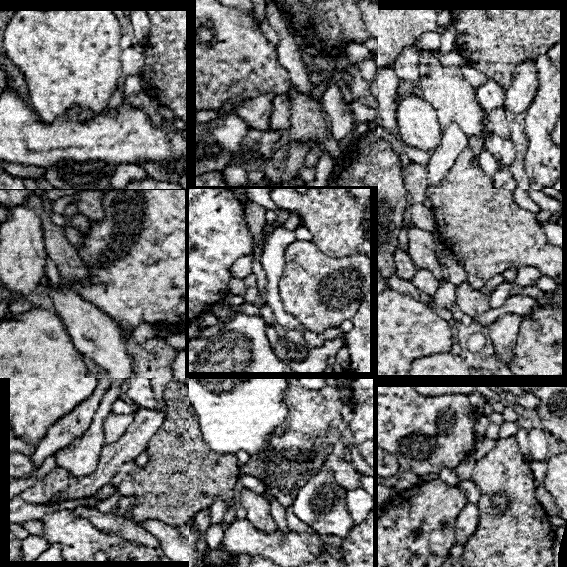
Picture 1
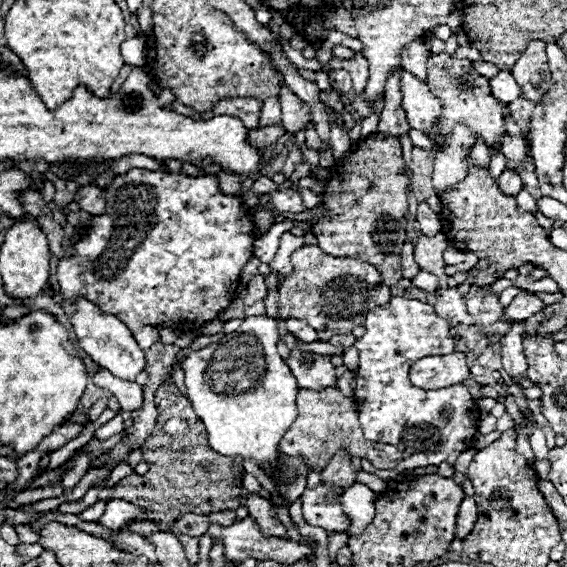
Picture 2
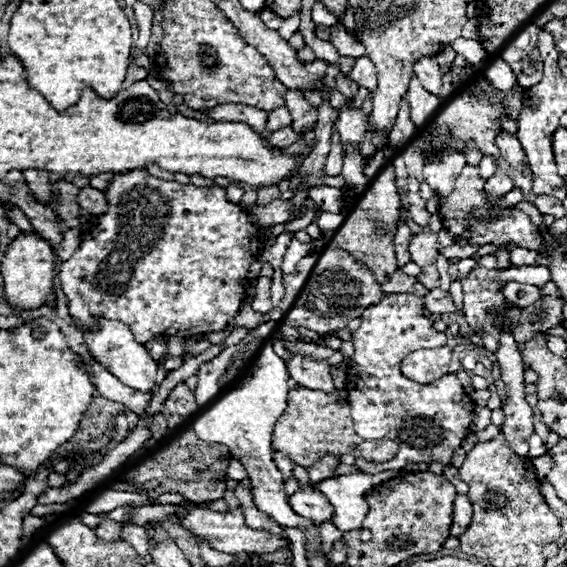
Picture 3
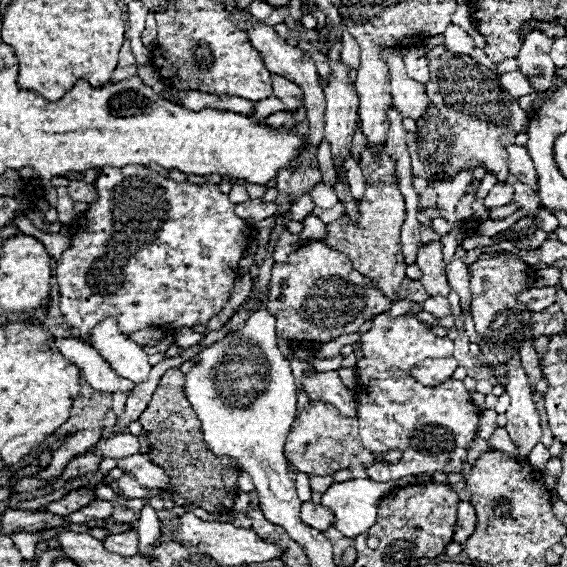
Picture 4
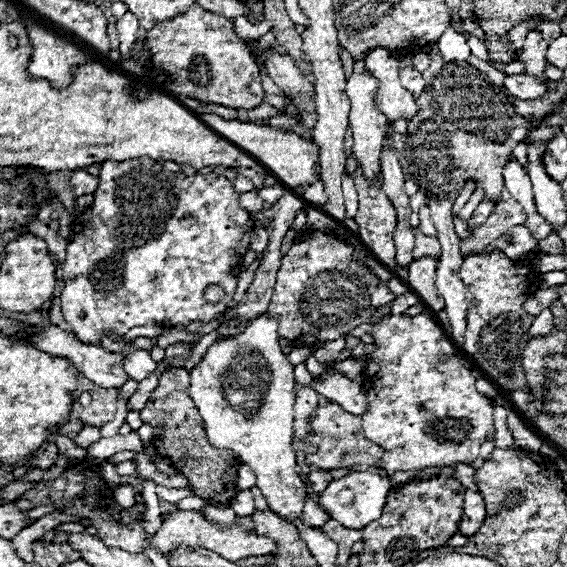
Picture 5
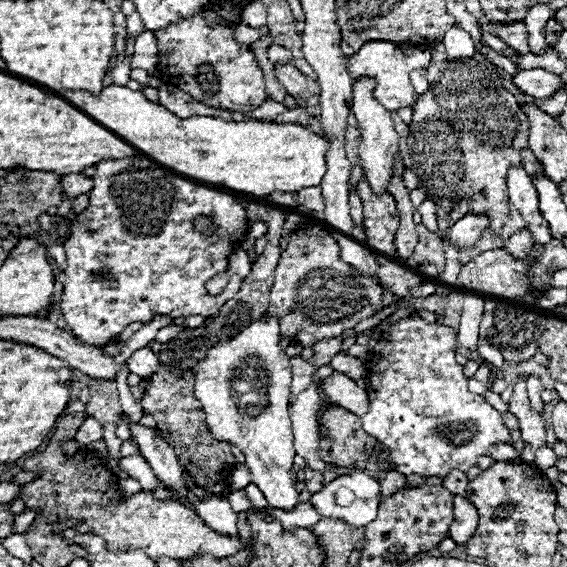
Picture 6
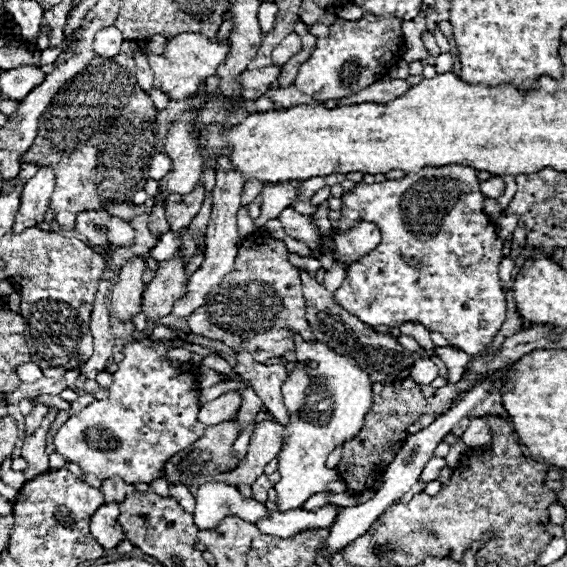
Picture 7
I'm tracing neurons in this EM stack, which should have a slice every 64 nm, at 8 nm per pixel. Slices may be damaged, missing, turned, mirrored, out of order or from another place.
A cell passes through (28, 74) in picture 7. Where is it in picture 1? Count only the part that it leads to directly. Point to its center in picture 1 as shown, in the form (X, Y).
(491, 96)

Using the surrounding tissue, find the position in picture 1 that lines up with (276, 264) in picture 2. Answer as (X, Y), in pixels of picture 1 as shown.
(268, 258)

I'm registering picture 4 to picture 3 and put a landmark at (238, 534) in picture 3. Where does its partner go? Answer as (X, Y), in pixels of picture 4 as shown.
(249, 545)

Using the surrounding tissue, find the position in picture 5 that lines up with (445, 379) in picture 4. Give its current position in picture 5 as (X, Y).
(454, 368)

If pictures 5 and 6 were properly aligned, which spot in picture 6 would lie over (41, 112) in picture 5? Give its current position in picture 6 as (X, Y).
(35, 115)

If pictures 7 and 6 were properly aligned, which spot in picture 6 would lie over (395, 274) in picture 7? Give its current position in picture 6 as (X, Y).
(176, 264)

